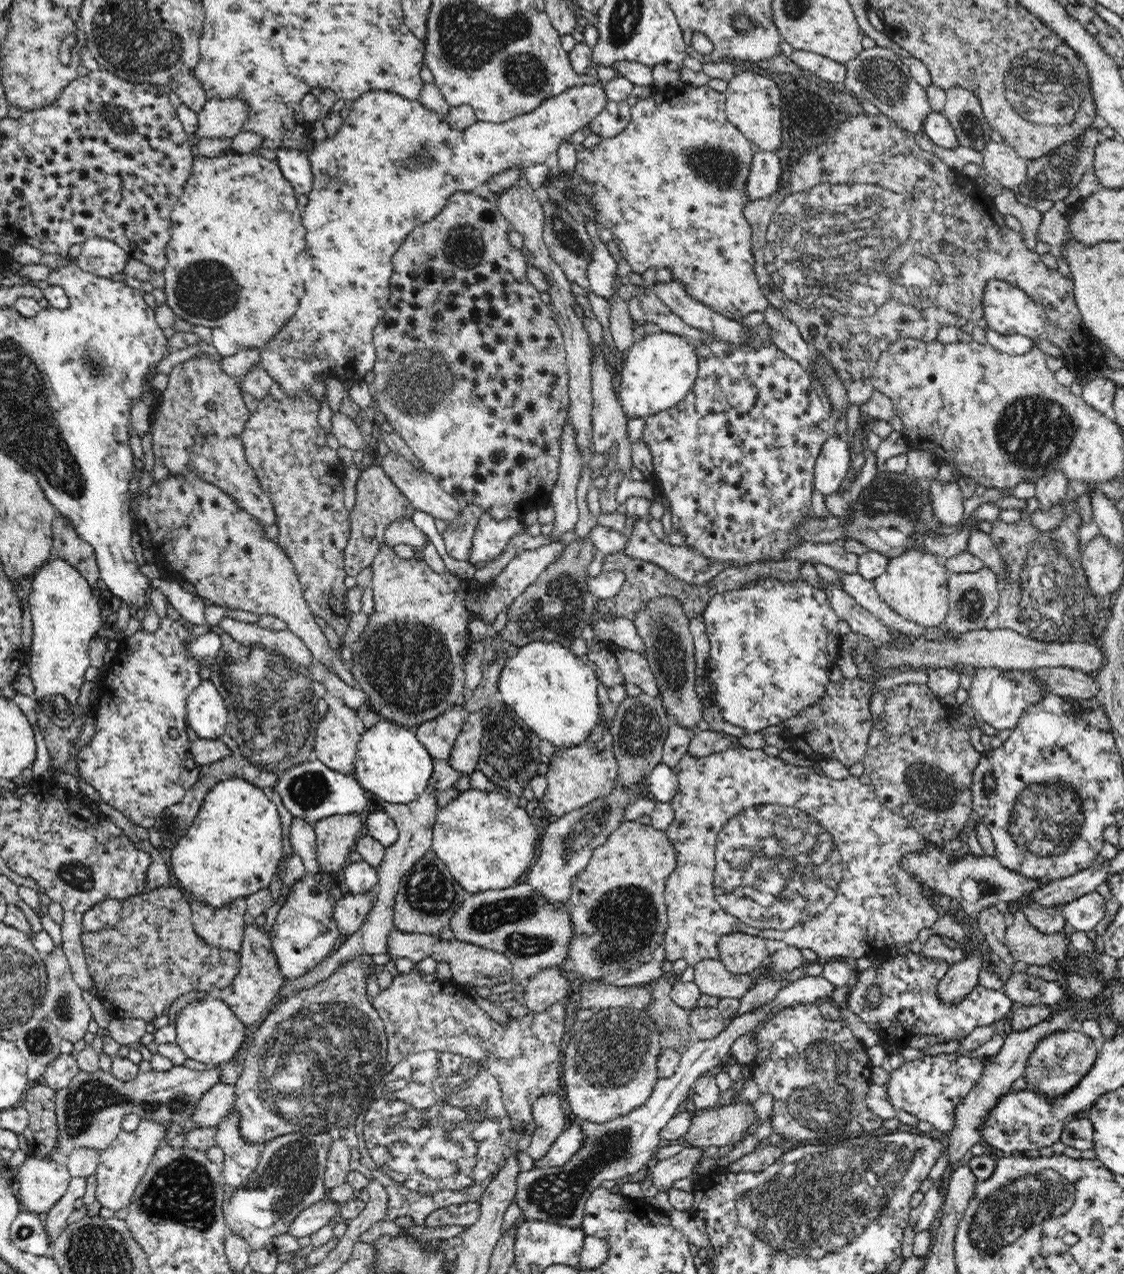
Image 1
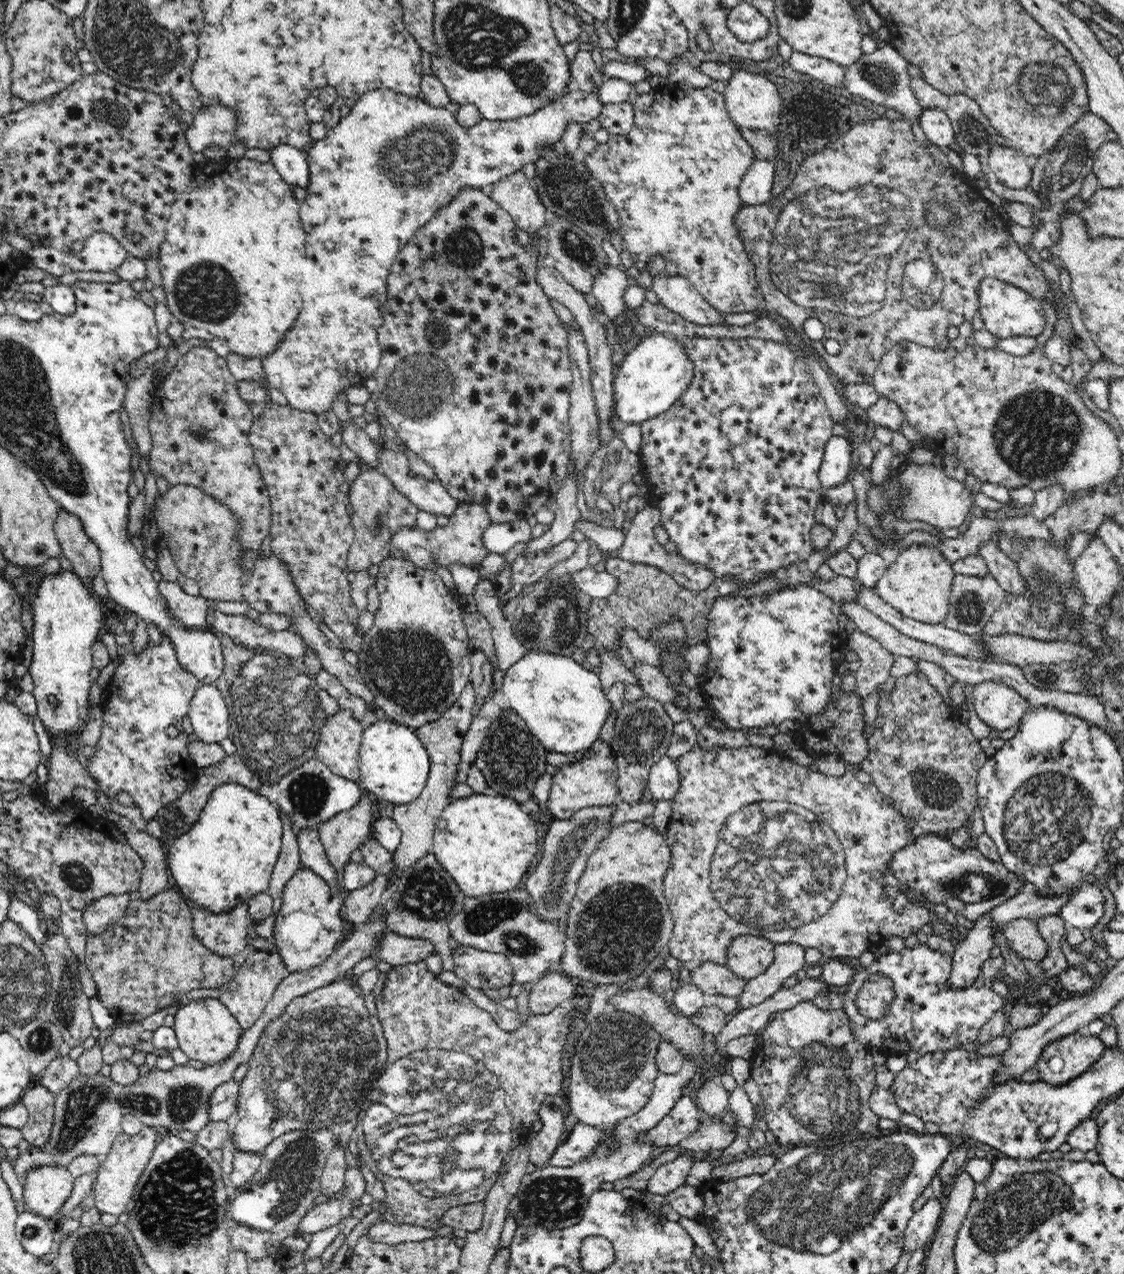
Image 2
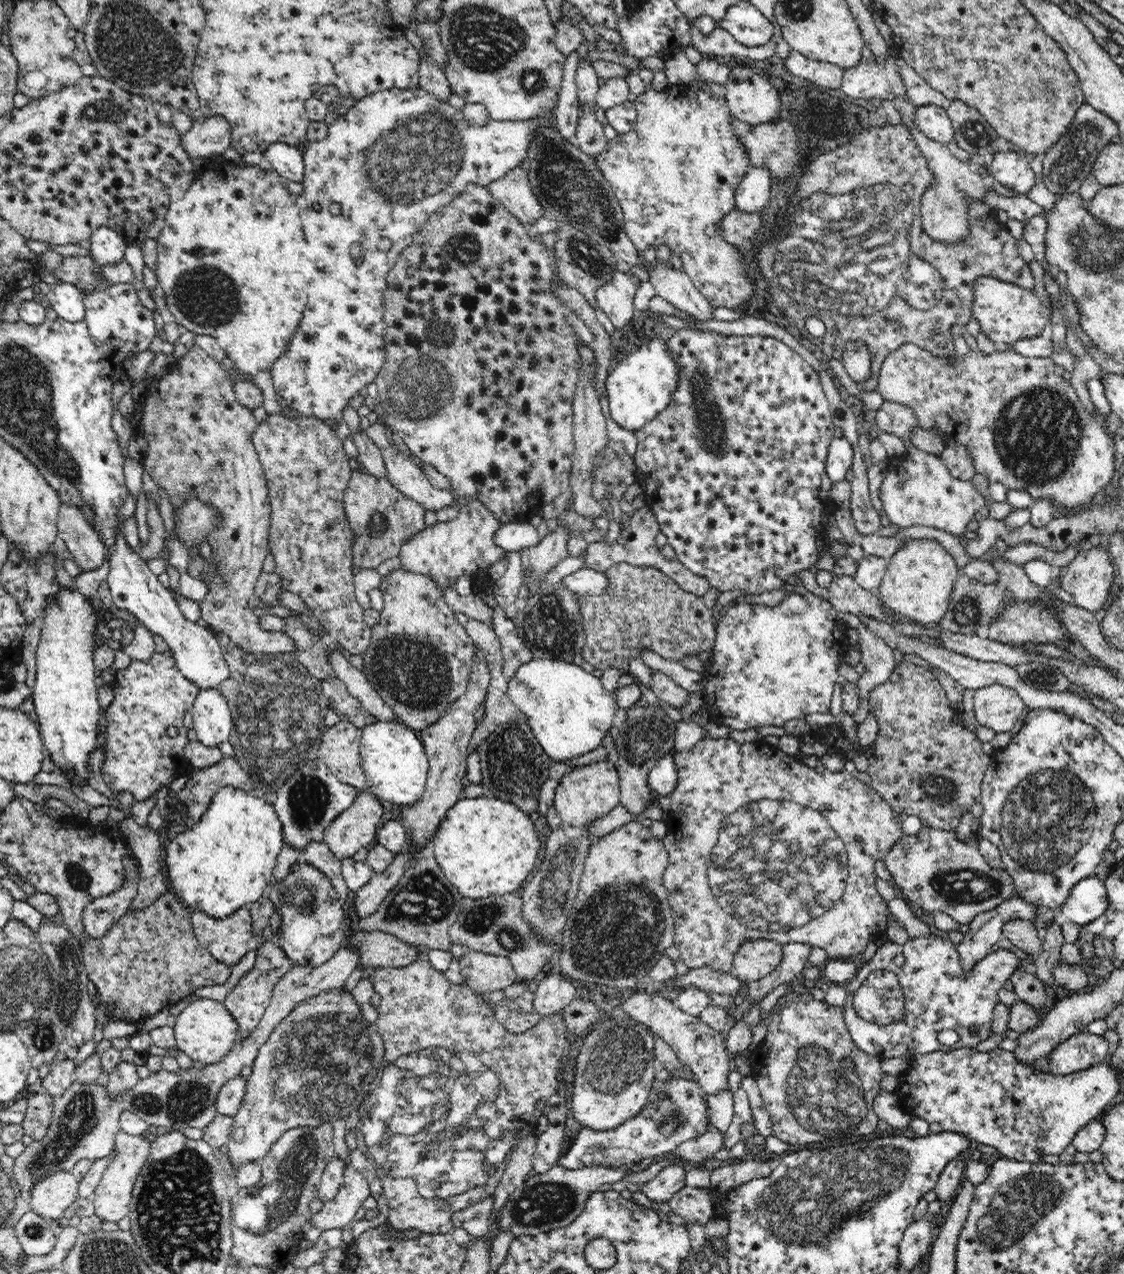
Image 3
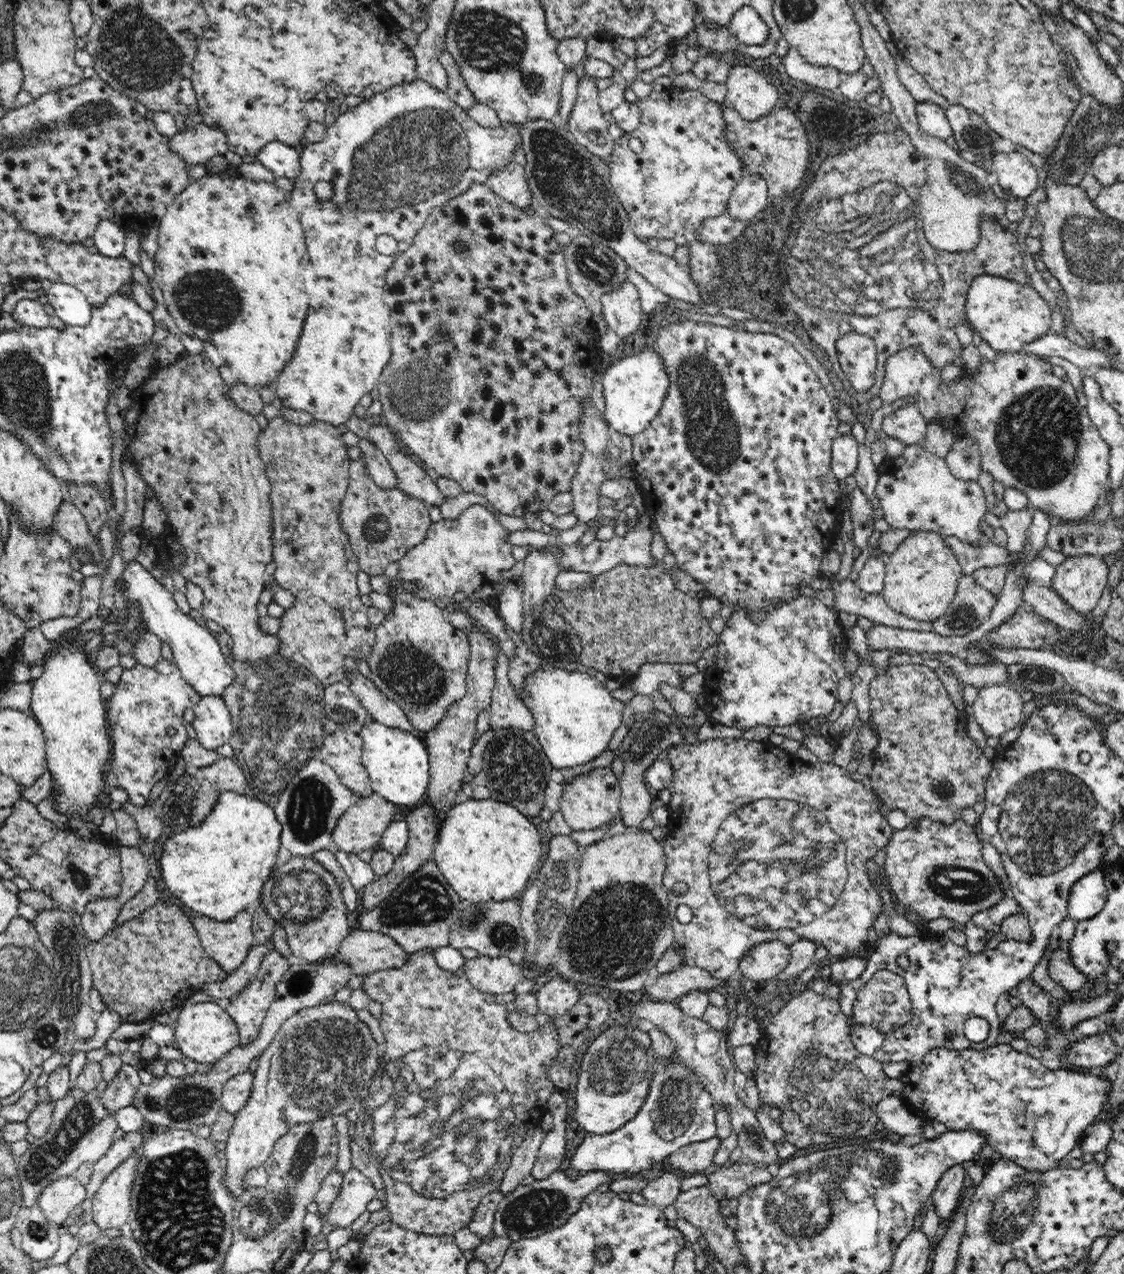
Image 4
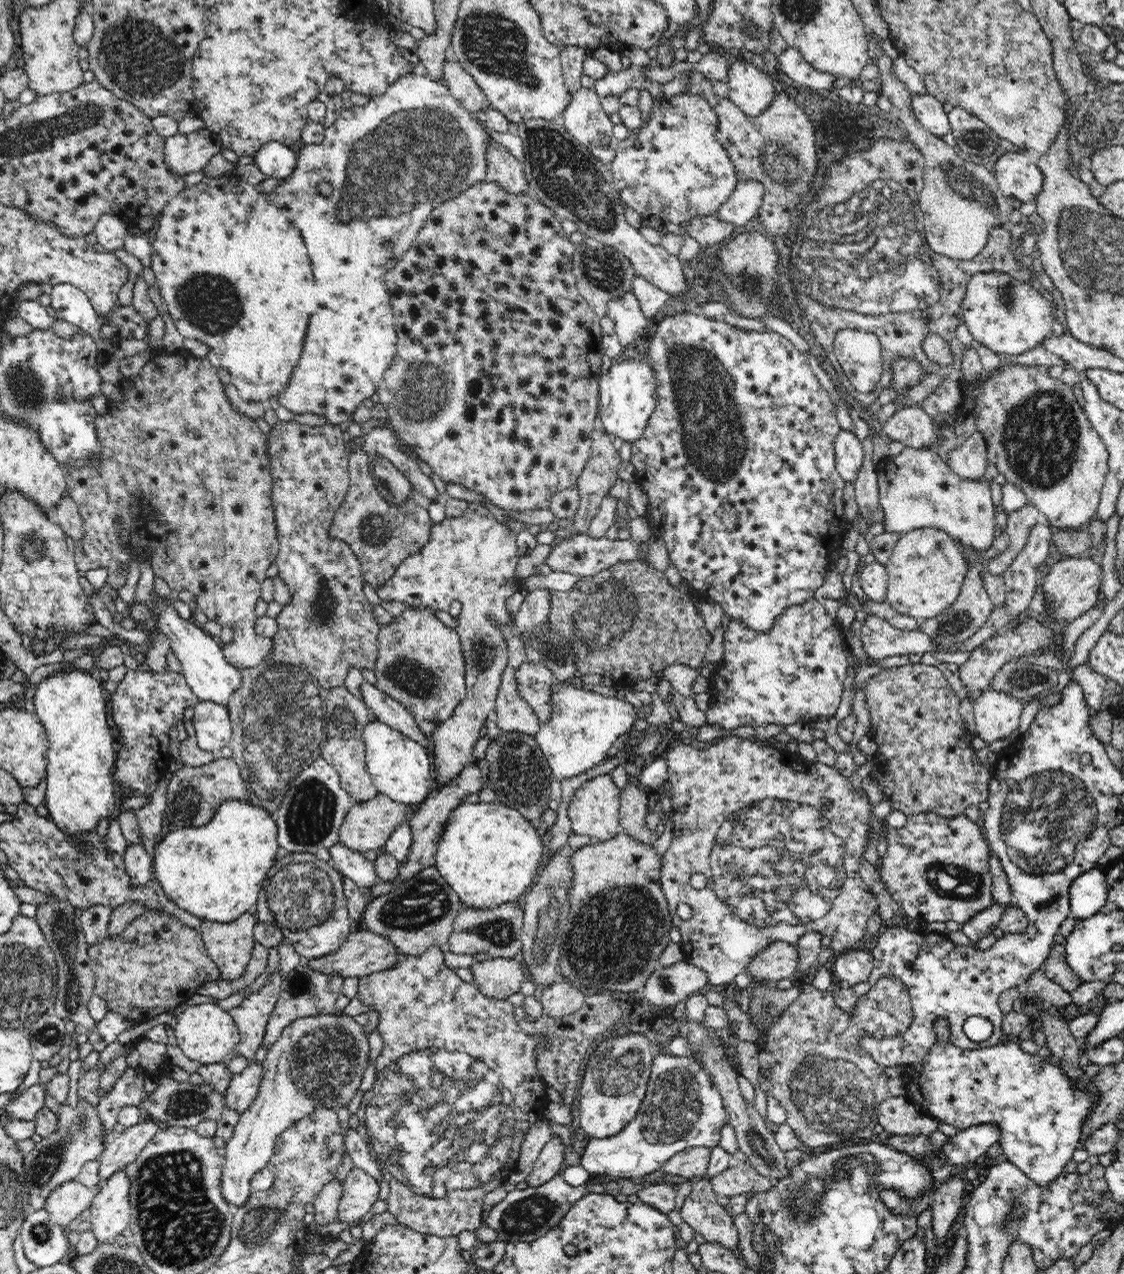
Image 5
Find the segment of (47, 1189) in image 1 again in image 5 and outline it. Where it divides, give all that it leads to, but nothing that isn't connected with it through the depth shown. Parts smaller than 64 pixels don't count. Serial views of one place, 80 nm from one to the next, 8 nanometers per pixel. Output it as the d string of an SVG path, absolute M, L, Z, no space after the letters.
M76 1179L55 1188L47 1198L45 1209L50 1220L67 1228L84 1210L90 1208L95 1194Z

